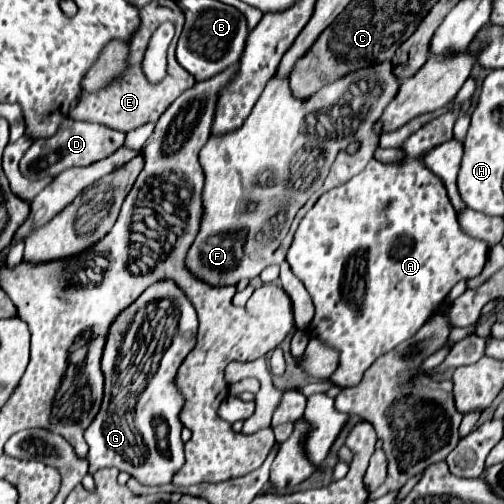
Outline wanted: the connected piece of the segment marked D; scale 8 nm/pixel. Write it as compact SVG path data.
M65 120L59 128L59 132L53 138L47 140L37 140L31 144L31 148L25 152L21 158L21 174L29 180L39 180L45 176L59 176L63 170L73 168L73 166L89 166L97 160L107 158L113 154L117 148L123 146L125 134L111 130L103 124L89 124L89 122L79 122L79 120Z

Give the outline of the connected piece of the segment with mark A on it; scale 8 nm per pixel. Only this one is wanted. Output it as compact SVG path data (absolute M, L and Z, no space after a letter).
M449 110L413 134L411 140L403 144L407 158L401 164L383 164L373 158L361 174L325 192L305 214L295 232L287 252L287 262L313 298L313 336L339 352L339 366L331 374L331 382L339 388L359 384L369 364L395 348L399 342L411 338L429 318L437 314L439 306L459 280L473 278L483 270L489 250L487 244L467 236L459 228L445 184L439 176L425 168L421 160L427 150L453 138L453 124L457 118L459 114Z

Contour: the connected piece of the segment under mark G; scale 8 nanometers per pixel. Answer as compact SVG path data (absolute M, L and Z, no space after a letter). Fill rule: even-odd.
M157 282L149 286L129 308L119 314L109 330L103 352L103 406L85 430L85 440L89 444L89 474L99 468L115 466L129 472L141 484L161 486L169 484L183 468L183 426L179 424L183 396L175 384L175 374L183 362L183 356L187 356L195 346L195 332L195 308L173 282ZM157 420L165 422L165 438L159 438Z

